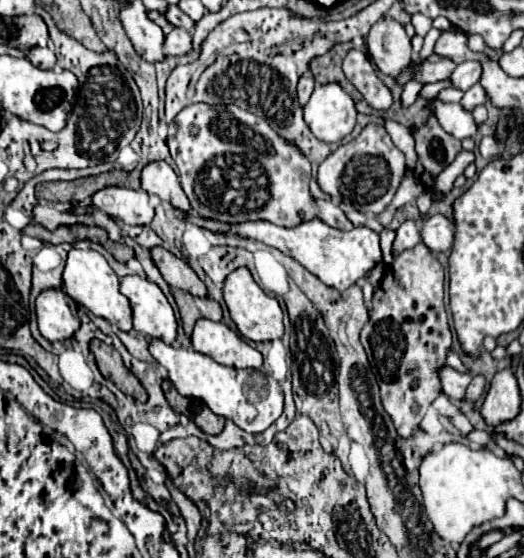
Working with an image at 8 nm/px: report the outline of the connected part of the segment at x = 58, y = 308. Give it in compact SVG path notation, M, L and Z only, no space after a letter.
M61 288L43 290L35 302L37 326L49 342L67 340L79 328L78 305Z

